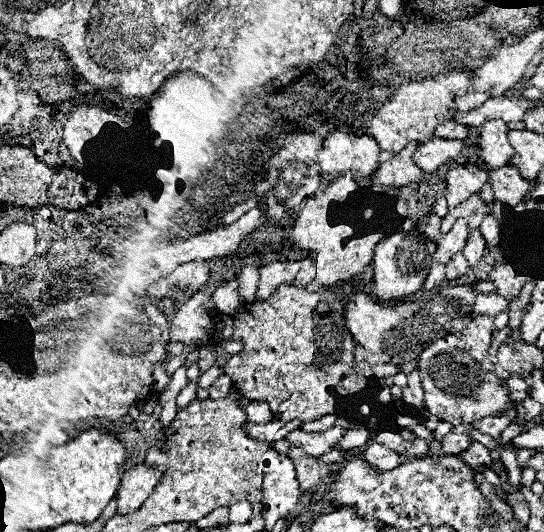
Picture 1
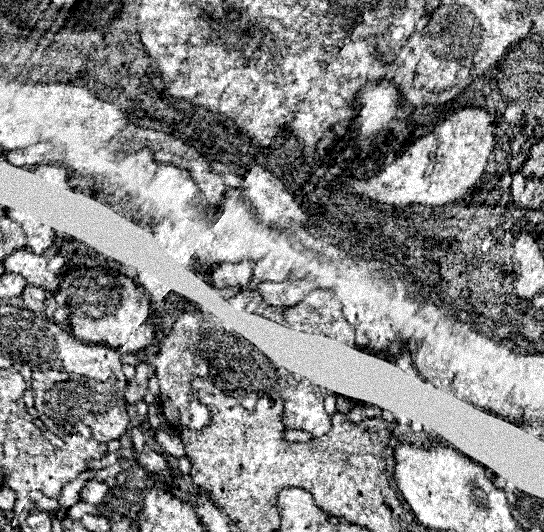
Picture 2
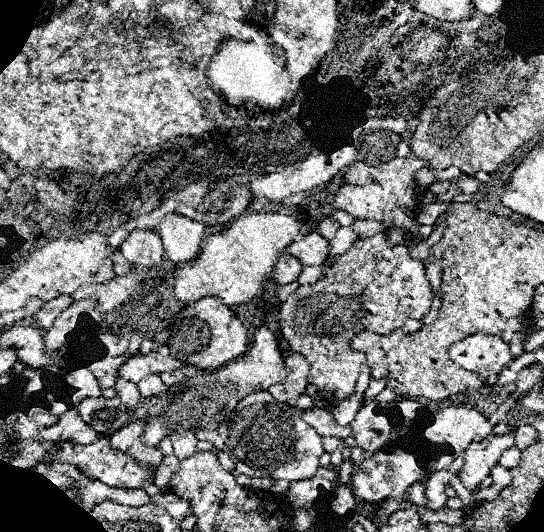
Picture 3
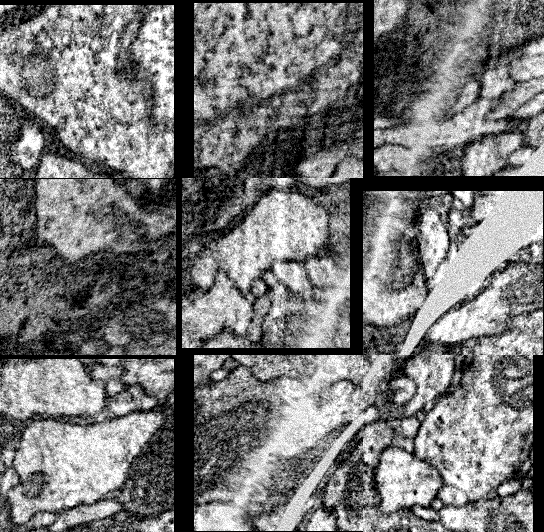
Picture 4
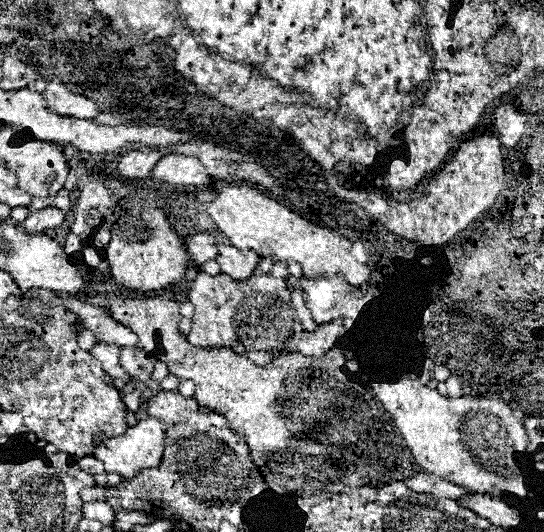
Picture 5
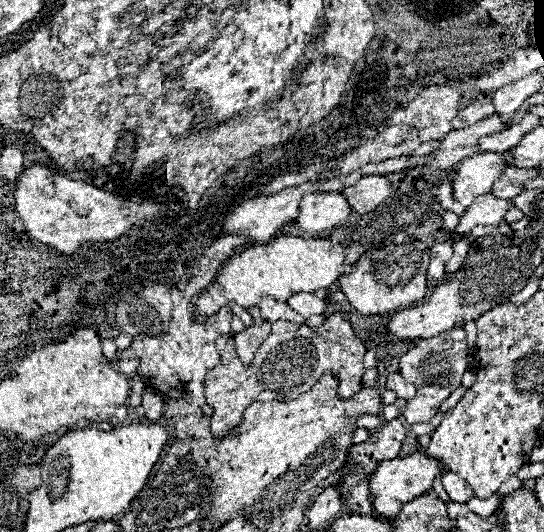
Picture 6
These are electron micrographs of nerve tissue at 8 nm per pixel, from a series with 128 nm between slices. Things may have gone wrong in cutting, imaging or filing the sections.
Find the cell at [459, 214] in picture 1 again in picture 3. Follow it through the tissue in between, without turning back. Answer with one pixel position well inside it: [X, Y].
[106, 370]

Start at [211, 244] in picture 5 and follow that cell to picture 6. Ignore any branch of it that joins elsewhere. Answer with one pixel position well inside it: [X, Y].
[308, 304]

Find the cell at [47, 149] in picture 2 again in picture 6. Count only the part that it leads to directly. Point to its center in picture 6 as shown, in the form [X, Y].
[497, 143]

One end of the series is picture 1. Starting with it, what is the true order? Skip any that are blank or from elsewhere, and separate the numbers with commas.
1, 3, 2, 6, 4, 5

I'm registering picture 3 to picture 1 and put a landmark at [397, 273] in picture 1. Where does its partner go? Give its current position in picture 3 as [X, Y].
[209, 334]

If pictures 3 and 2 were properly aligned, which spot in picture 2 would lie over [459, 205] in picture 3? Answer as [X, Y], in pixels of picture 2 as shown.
[388, 425]

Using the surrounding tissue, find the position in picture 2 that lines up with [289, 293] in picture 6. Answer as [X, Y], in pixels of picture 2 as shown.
[236, 262]

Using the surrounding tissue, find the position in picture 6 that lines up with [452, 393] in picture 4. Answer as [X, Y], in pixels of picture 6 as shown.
[458, 394]

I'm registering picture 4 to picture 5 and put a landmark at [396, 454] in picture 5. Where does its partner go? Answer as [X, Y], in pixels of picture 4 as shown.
[149, 473]

